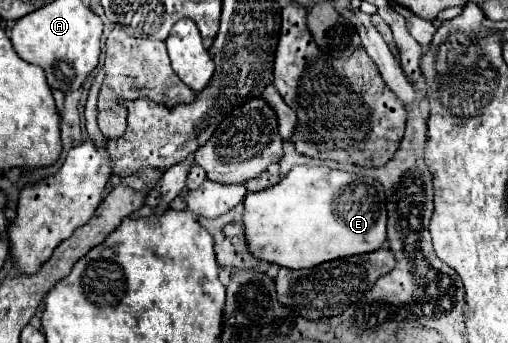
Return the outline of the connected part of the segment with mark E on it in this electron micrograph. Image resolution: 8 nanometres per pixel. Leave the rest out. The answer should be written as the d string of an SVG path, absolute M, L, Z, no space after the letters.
M295 166L275 186L247 192L243 226L249 252L281 268L303 270L345 256L375 252L387 238L385 194L379 182L327 166Z

